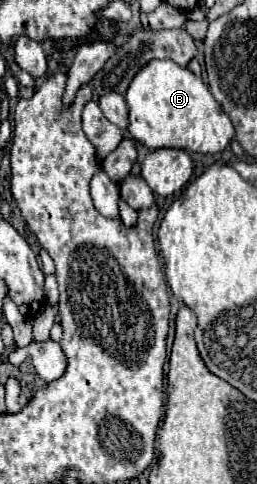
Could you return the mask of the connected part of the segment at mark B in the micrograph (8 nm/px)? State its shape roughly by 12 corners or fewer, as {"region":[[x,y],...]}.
{"region":[[171,59],[129,83],[129,135],[219,153],[235,135],[209,87]]}

